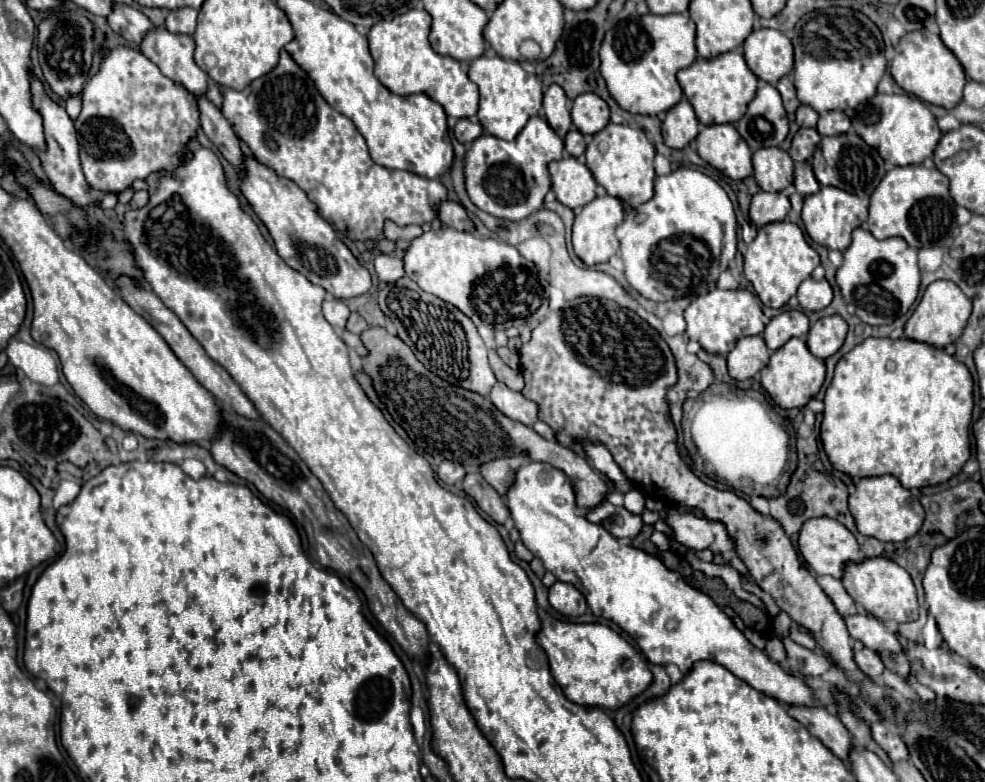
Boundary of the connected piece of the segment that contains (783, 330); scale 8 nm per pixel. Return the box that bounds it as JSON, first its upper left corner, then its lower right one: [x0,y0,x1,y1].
[765,310,809,350]

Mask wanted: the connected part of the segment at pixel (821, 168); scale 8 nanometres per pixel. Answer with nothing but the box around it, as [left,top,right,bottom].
[813,130,885,200]

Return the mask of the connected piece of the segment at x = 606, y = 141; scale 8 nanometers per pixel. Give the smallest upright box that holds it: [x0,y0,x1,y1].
[585,122,655,208]

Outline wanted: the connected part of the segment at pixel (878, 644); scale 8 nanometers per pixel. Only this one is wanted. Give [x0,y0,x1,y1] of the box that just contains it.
[845,616,903,654]

